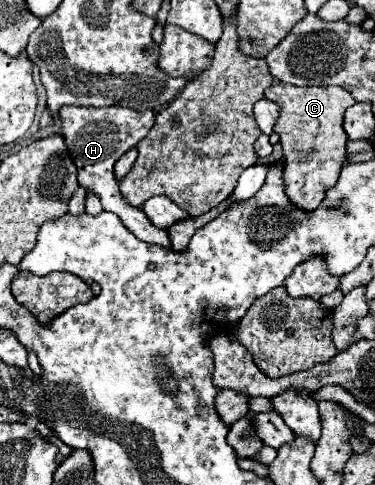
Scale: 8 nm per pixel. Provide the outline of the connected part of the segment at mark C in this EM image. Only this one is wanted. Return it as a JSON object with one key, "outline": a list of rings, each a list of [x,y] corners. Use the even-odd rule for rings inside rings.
{"outline":[[[274,83],[266,89],[266,99],[276,101],[280,109],[280,117],[274,125],[274,131],[280,135],[280,143],[284,147],[284,181],[286,181],[286,195],[290,201],[304,209],[314,211],[324,201],[324,191],[334,187],[340,175],[342,165],[346,163],[346,131],[342,129],[342,117],[348,107],[356,101],[354,97],[342,87],[292,87],[286,83]]]}

